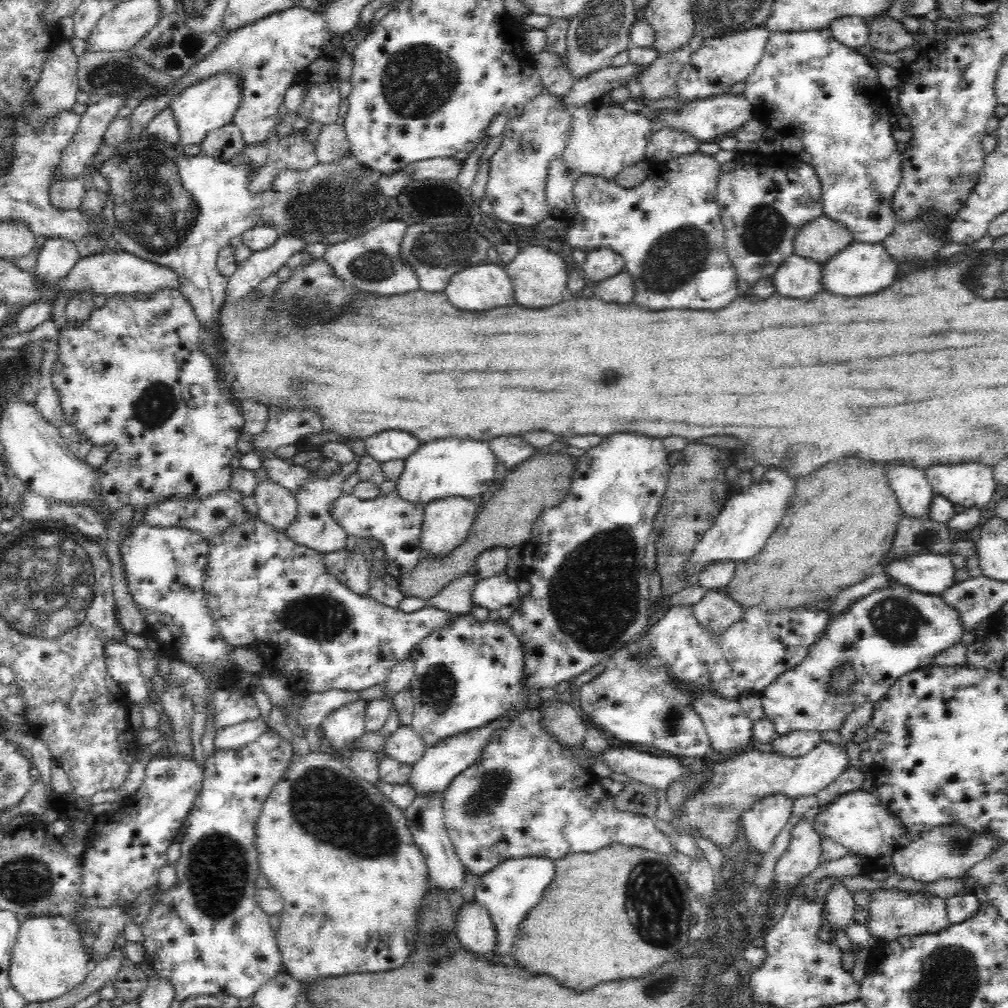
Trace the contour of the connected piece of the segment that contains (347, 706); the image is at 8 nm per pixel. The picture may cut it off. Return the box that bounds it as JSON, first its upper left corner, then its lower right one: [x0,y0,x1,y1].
[322,699,367,751]

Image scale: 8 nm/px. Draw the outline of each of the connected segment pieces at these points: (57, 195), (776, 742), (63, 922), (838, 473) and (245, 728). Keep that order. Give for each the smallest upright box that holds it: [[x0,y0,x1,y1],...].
[[48,178,86,210],[771,730,820,757],[9,914,90,1003],[725,458,905,612],[214,715,270,750]]

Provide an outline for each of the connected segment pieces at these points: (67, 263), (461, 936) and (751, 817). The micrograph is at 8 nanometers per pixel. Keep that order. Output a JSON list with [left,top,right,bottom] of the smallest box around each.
[[34,237,80,282],[455,901,498,959],[740,793,794,854]]

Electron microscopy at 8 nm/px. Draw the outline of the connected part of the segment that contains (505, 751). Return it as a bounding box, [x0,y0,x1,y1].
[442,709,672,878]

